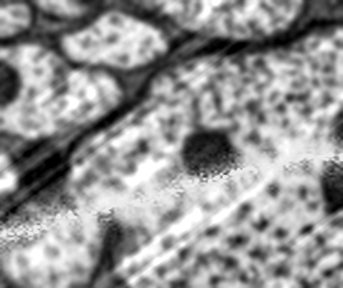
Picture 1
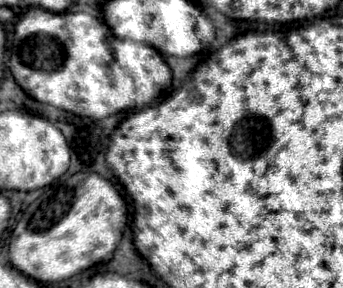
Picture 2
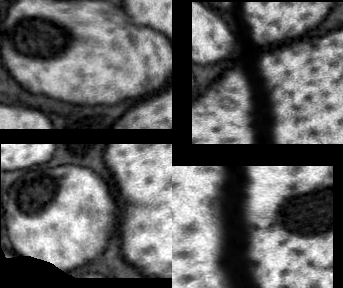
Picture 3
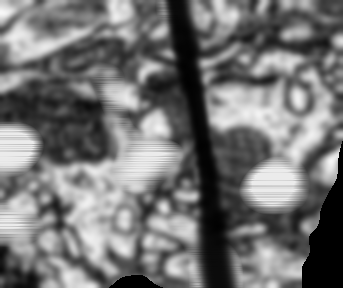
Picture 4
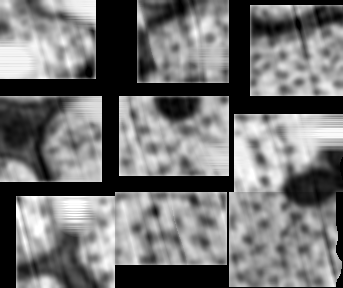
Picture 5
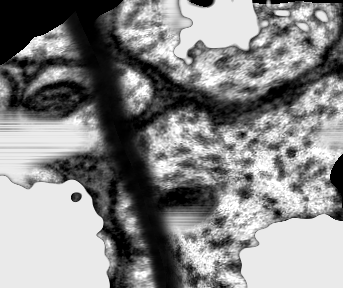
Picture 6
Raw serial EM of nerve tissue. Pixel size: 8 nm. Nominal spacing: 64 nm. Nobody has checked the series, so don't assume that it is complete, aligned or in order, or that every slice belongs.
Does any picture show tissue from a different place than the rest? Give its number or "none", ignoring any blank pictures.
4

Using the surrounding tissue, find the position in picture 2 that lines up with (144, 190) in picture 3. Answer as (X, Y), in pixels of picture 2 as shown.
(143, 192)

